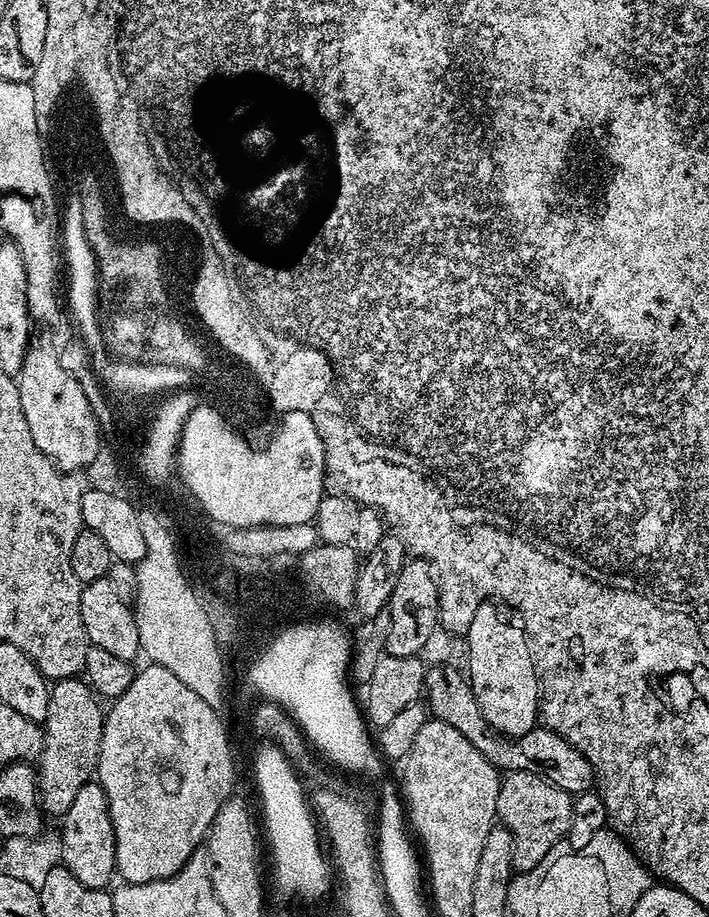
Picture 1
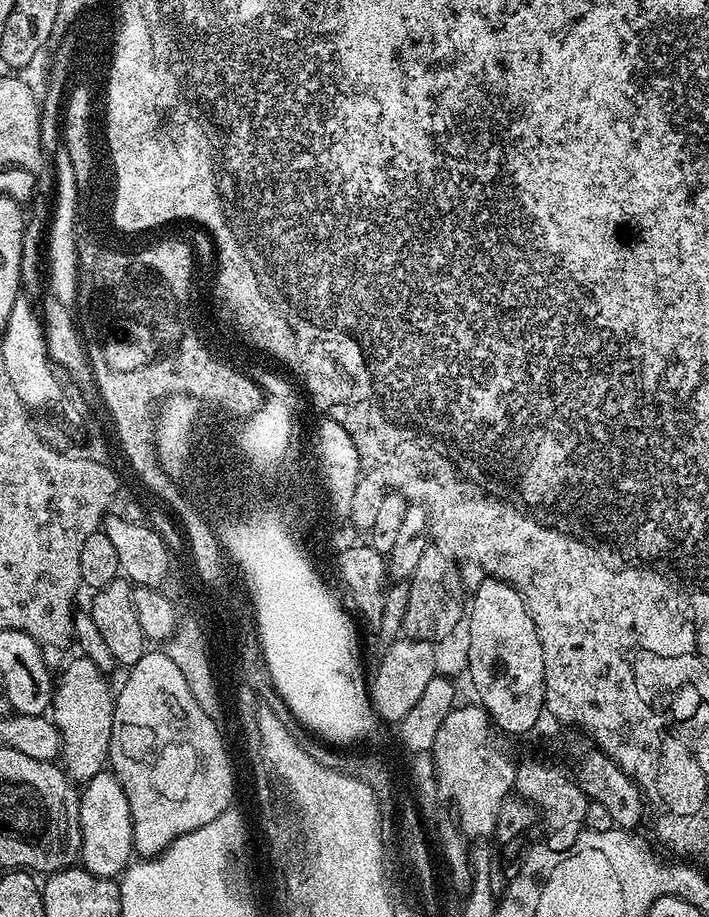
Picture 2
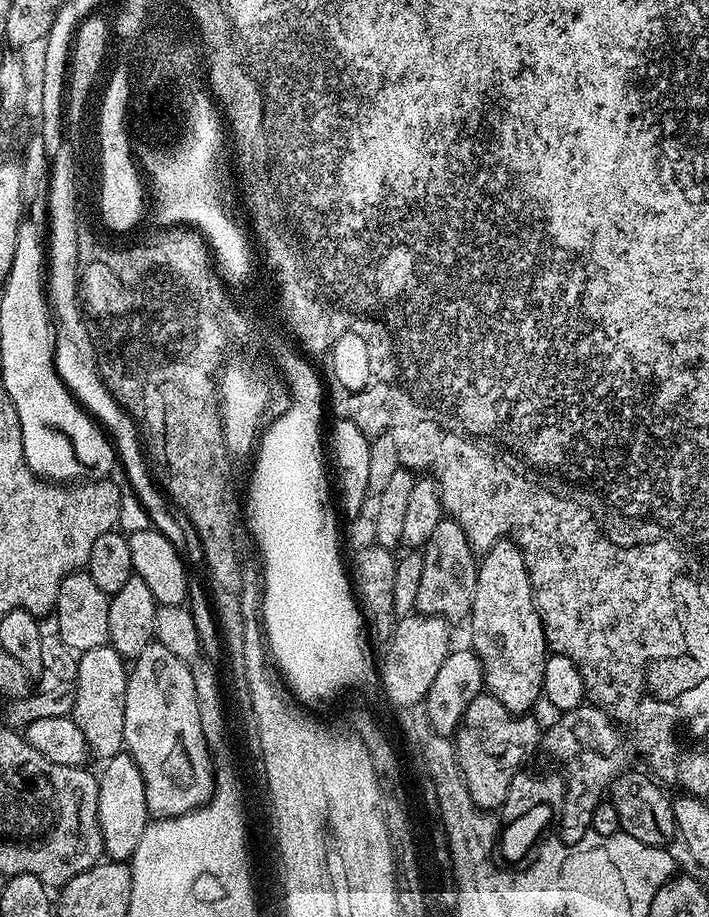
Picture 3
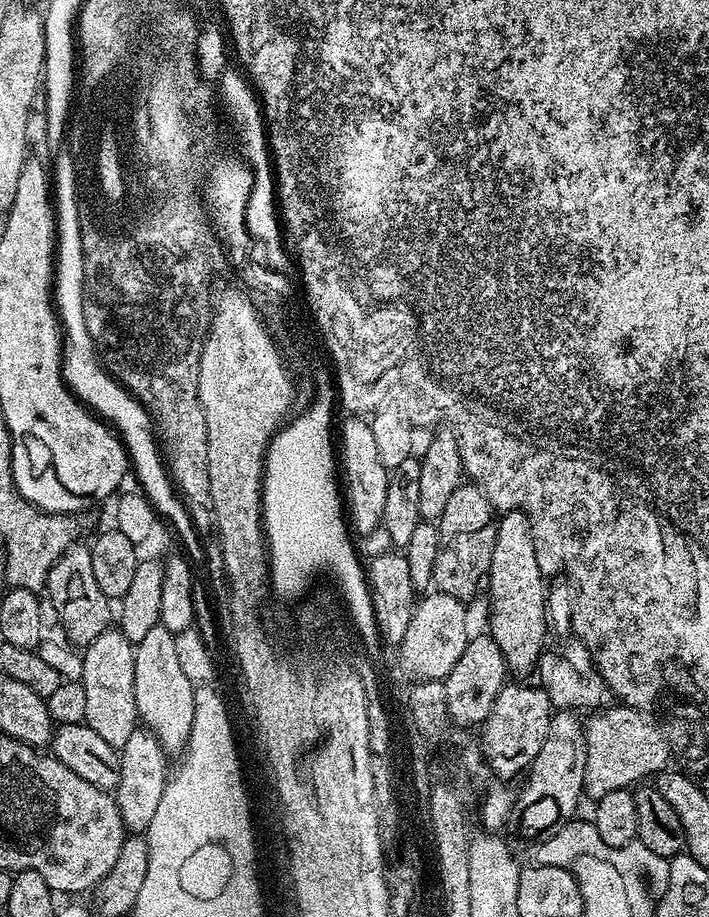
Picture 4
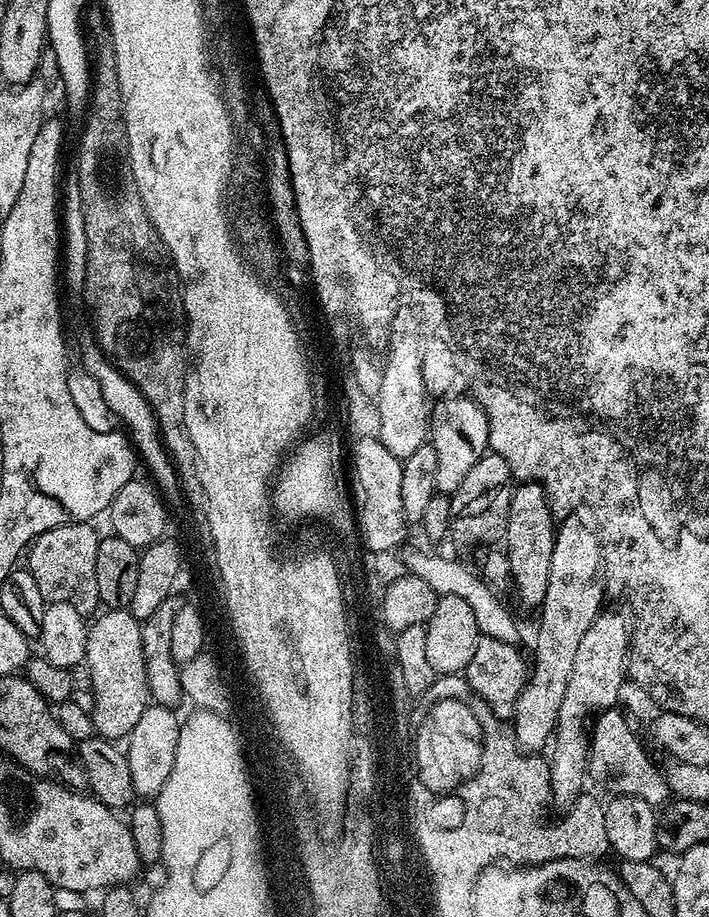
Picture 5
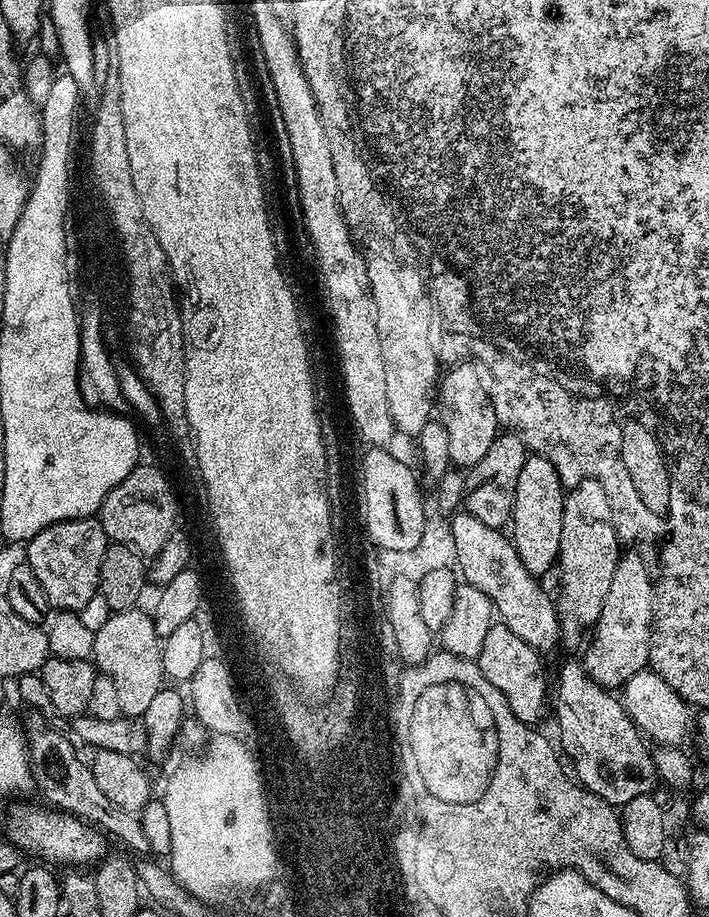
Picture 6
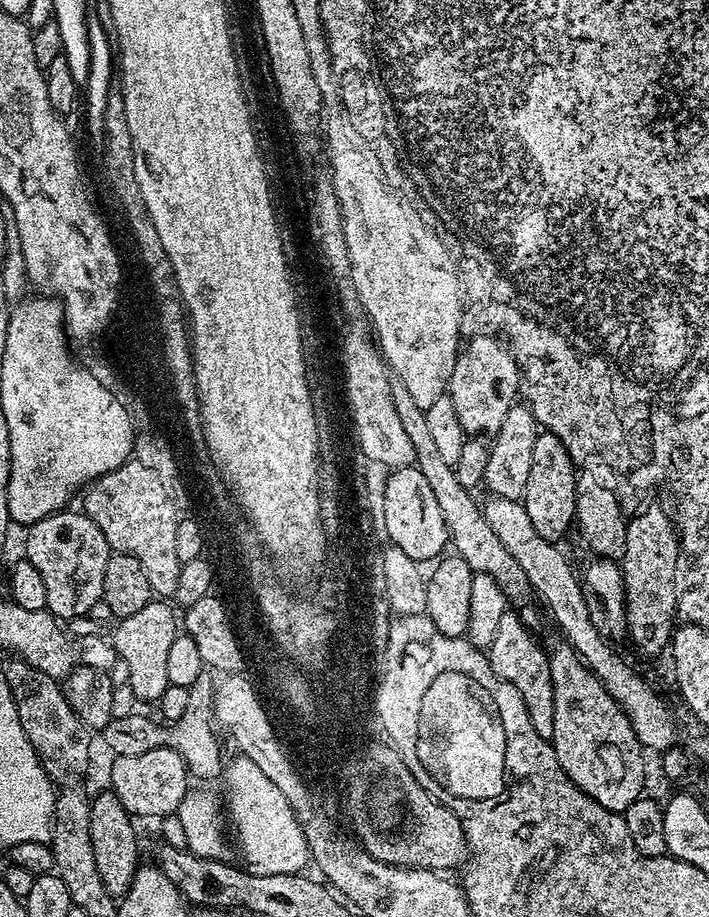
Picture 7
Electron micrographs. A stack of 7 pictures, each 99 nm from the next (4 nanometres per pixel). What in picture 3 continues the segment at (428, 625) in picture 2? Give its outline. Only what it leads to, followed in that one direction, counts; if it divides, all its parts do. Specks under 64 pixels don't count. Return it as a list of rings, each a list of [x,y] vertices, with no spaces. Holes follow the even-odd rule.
[[[451,518],[440,520],[434,534],[430,534],[430,538],[424,543],[422,551],[424,569],[422,582],[418,585],[416,612],[425,616],[440,616],[449,622],[471,617],[478,556],[462,526],[458,526],[458,522]]]

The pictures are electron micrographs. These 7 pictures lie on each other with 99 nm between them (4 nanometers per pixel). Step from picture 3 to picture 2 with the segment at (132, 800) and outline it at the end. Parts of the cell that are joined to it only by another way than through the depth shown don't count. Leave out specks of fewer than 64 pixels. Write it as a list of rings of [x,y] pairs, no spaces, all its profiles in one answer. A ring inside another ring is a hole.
[[[105,770],[94,774],[94,778],[90,778],[83,785],[80,793],[80,825],[82,846],[79,863],[95,876],[119,877],[133,859],[134,845],[130,802],[115,772]]]

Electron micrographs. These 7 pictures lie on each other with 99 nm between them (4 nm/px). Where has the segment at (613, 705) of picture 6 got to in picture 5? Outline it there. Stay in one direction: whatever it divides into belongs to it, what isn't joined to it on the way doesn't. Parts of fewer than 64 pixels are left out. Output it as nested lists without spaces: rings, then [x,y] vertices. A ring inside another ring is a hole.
[[[605,710],[595,717],[590,728],[588,745],[588,772],[600,784],[605,784],[617,796],[636,795],[646,802],[660,806],[669,799],[668,778],[656,769],[638,737],[632,733],[628,720],[617,710]]]

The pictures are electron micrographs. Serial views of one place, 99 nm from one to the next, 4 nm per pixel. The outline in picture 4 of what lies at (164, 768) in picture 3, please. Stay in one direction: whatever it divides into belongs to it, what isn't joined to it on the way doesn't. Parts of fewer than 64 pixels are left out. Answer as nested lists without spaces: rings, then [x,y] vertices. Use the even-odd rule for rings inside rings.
[[[156,624],[154,630],[146,633],[142,642],[135,644],[136,661],[134,662],[134,698],[136,699],[136,715],[139,723],[158,738],[165,752],[169,754],[183,753],[190,738],[190,726],[194,724],[194,694],[196,688],[190,678],[182,671],[182,665],[178,663],[178,650],[176,649],[176,637],[166,630],[164,624]]]

